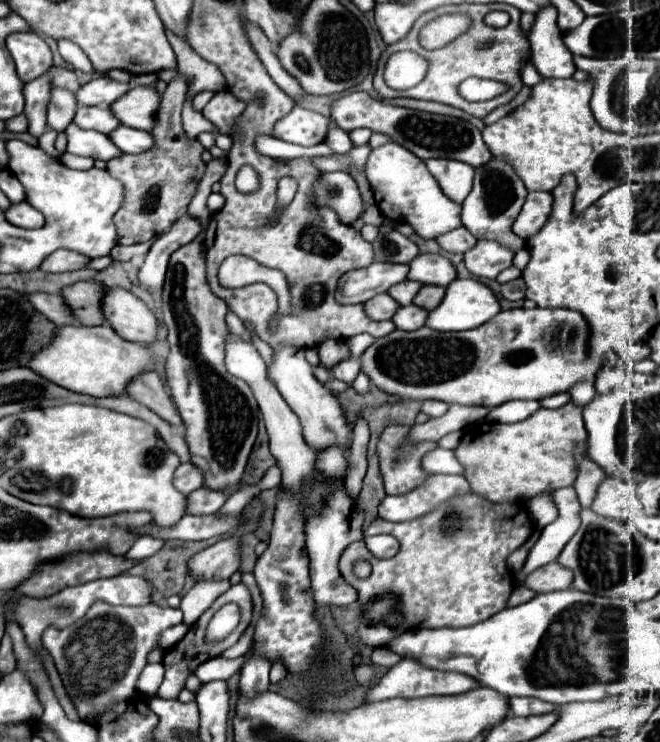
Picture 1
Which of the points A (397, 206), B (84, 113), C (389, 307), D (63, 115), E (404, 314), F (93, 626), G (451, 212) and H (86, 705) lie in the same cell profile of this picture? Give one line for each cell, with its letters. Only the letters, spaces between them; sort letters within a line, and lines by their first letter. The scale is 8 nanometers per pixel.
A G
B
C
D
E
F H

